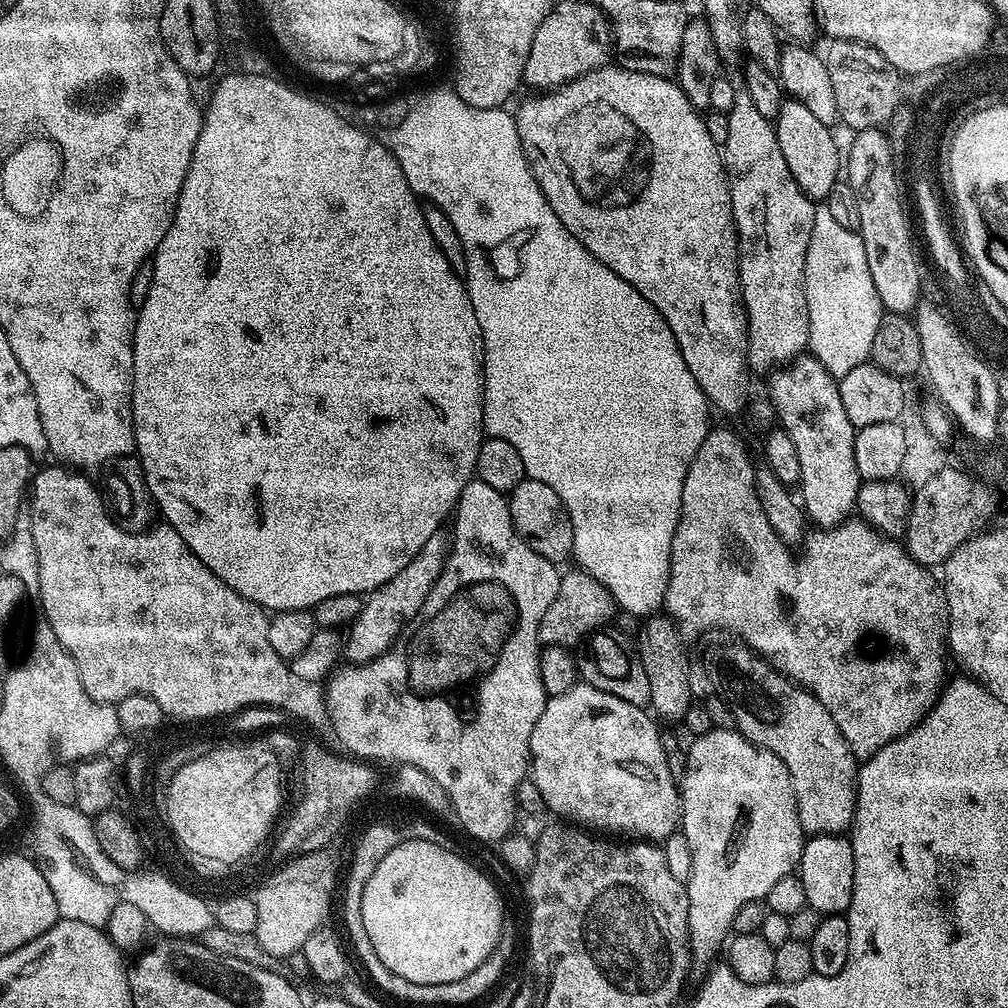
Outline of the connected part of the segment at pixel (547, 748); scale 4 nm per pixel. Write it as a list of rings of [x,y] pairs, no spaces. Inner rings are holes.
[[[578,682],[573,688],[566,690],[566,694],[547,697],[542,710],[542,718],[538,718],[538,722],[534,722],[534,734],[530,734],[530,746],[528,747],[530,778],[536,783],[538,791],[542,794],[545,809],[549,813],[551,811],[557,812],[560,815],[557,817],[563,818],[573,825],[583,826],[585,829],[595,830],[600,834],[617,832],[620,835],[617,837],[631,838],[636,842],[663,842],[667,840],[673,832],[677,831],[682,820],[680,790],[677,777],[672,774],[670,767],[666,764],[666,753],[662,750],[662,741],[659,737],[661,729],[658,725],[656,726],[655,722],[657,723],[645,709],[634,706],[630,702],[622,702],[622,698],[614,698],[614,694],[606,694],[606,690],[598,690],[583,682]]]

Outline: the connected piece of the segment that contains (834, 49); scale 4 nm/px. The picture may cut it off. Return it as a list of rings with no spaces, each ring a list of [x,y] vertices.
[[[832,40],[828,49],[823,49],[822,55],[826,62],[826,70],[830,73],[830,83],[834,90],[834,102],[838,102],[839,123],[861,132],[867,128],[880,128],[884,126],[884,116],[892,112],[892,104],[896,103],[902,89],[902,74],[878,50],[866,46],[862,42],[853,40]]]

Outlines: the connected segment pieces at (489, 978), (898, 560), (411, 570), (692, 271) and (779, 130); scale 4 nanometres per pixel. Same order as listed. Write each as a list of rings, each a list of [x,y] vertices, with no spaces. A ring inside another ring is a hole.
[[[382,828],[374,835],[361,838],[360,843],[357,843],[353,850],[351,881],[342,884],[344,928],[348,931],[349,938],[352,939],[353,949],[351,948],[351,951],[354,956],[354,951],[356,951],[356,956],[360,959],[361,966],[368,971],[369,978],[381,988],[379,991],[381,993],[389,992],[396,1000],[409,1000],[412,1004],[456,1004],[456,1006],[463,1006],[466,1002],[474,1002],[478,998],[482,998],[487,992],[491,992],[501,980],[505,979],[503,951],[491,952],[486,958],[486,962],[481,962],[475,970],[470,970],[470,974],[466,974],[466,978],[458,978],[458,982],[438,982],[437,984],[406,982],[406,978],[398,978],[398,974],[390,971],[382,962],[382,958],[378,958],[378,954],[374,954],[374,946],[370,946],[370,937],[366,935],[366,926],[362,926],[362,894],[370,874],[374,874],[374,870],[378,870],[378,862],[382,862],[382,858],[386,858],[386,854],[390,854],[390,850],[396,848],[395,840],[396,835],[393,835],[393,832]]]
[[[713,427],[706,434],[702,446],[698,446],[698,454],[694,454],[694,462],[690,462],[690,470],[686,474],[686,482],[682,486],[682,506],[680,507],[680,521],[678,530],[674,534],[672,543],[672,562],[670,564],[670,578],[668,589],[664,595],[663,607],[667,613],[676,621],[677,625],[693,624],[696,628],[737,628],[744,643],[749,644],[755,651],[763,656],[773,667],[783,672],[789,679],[795,680],[801,687],[813,692],[830,710],[834,722],[838,722],[838,730],[842,730],[842,738],[852,748],[852,753],[857,758],[867,758],[874,755],[882,746],[888,744],[890,734],[906,734],[910,722],[914,722],[916,714],[920,712],[922,700],[926,702],[930,696],[922,694],[920,690],[926,690],[928,694],[939,696],[942,691],[942,679],[938,672],[938,662],[942,661],[944,655],[949,655],[948,647],[948,599],[944,596],[944,590],[939,579],[931,576],[929,569],[918,563],[908,553],[907,547],[895,539],[881,536],[876,529],[865,524],[859,518],[849,518],[839,527],[831,530],[820,530],[817,536],[807,541],[803,549],[804,557],[800,561],[792,558],[789,545],[783,544],[774,534],[770,522],[766,522],[766,514],[756,497],[754,487],[754,464],[748,461],[748,448],[740,441],[736,432],[728,428]],[[902,698],[908,698],[908,706],[902,704]]]
[[[447,531],[434,533],[426,541],[426,546],[422,546],[416,557],[406,562],[406,566],[402,566],[402,570],[398,570],[390,582],[367,593],[362,614],[346,632],[342,656],[349,665],[369,664],[391,649],[404,627],[418,614],[418,610],[422,610],[422,602],[426,602],[426,594],[430,594],[434,582],[438,582],[448,560],[449,547],[450,536]]]
[[[619,66],[595,68],[587,72],[585,76],[580,76],[576,80],[569,80],[560,88],[547,91],[539,96],[542,97],[538,100],[528,100],[520,109],[515,109],[514,115],[518,126],[518,138],[522,142],[522,150],[526,154],[528,165],[542,190],[542,194],[546,194],[546,202],[550,202],[550,210],[554,210],[554,214],[558,214],[558,222],[562,222],[562,226],[566,226],[566,230],[570,230],[570,234],[574,234],[574,238],[578,238],[578,242],[582,242],[582,246],[586,246],[586,250],[590,250],[590,254],[594,254],[594,258],[598,258],[598,262],[610,266],[610,270],[614,270],[614,274],[618,274],[618,278],[626,278],[626,282],[630,282],[630,286],[634,286],[634,290],[638,290],[642,294],[642,298],[646,298],[646,302],[650,302],[650,306],[654,306],[654,310],[658,310],[658,314],[662,314],[662,318],[666,318],[666,326],[670,326],[670,330],[678,342],[678,350],[682,350],[682,358],[686,358],[686,366],[690,366],[690,374],[694,374],[694,382],[698,382],[698,386],[702,386],[709,405],[715,411],[717,408],[720,412],[736,412],[740,407],[741,411],[750,400],[750,396],[747,396],[750,369],[748,366],[748,317],[744,315],[744,301],[740,299],[740,271],[738,270],[740,246],[736,238],[736,223],[732,221],[730,177],[724,170],[722,148],[715,145],[713,139],[710,138],[709,131],[706,130],[704,116],[692,105],[690,98],[686,98],[686,94],[680,89],[680,85],[676,83],[675,79],[667,76],[655,76],[654,74],[642,74]]]
[[[788,98],[781,103],[779,114],[774,117],[774,127],[778,146],[782,146],[782,158],[786,158],[786,166],[790,166],[790,174],[794,174],[794,182],[813,202],[827,201],[830,190],[842,176],[842,148],[836,145],[832,137],[833,129],[827,124],[818,122],[814,113],[806,110],[802,102]]]

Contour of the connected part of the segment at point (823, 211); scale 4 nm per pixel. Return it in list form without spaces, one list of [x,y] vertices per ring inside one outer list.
[[[827,206],[816,209],[814,230],[810,234],[810,246],[806,250],[806,270],[804,271],[804,293],[810,318],[810,334],[808,348],[822,366],[834,377],[850,374],[854,366],[869,363],[874,334],[878,330],[878,322],[882,315],[882,305],[878,298],[878,290],[874,290],[874,278],[870,278],[870,265],[866,262],[866,246],[862,246],[859,231],[846,226],[838,226],[834,222],[834,214],[830,214]]]

